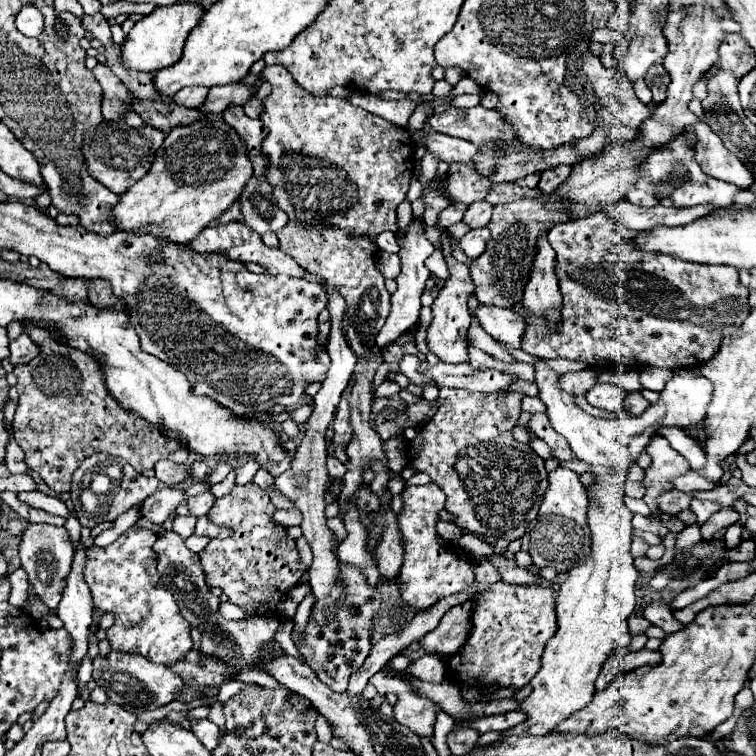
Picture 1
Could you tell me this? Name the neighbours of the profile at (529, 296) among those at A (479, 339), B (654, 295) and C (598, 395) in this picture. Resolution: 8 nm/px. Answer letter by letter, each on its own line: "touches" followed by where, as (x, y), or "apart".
A: apart
B: touches (558, 287)
C: apart

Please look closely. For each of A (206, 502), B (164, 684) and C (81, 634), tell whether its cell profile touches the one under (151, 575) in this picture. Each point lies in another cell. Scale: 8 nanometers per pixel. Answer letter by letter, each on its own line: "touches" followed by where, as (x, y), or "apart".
A: apart
B: touches (141, 656)
C: touches (86, 582)

